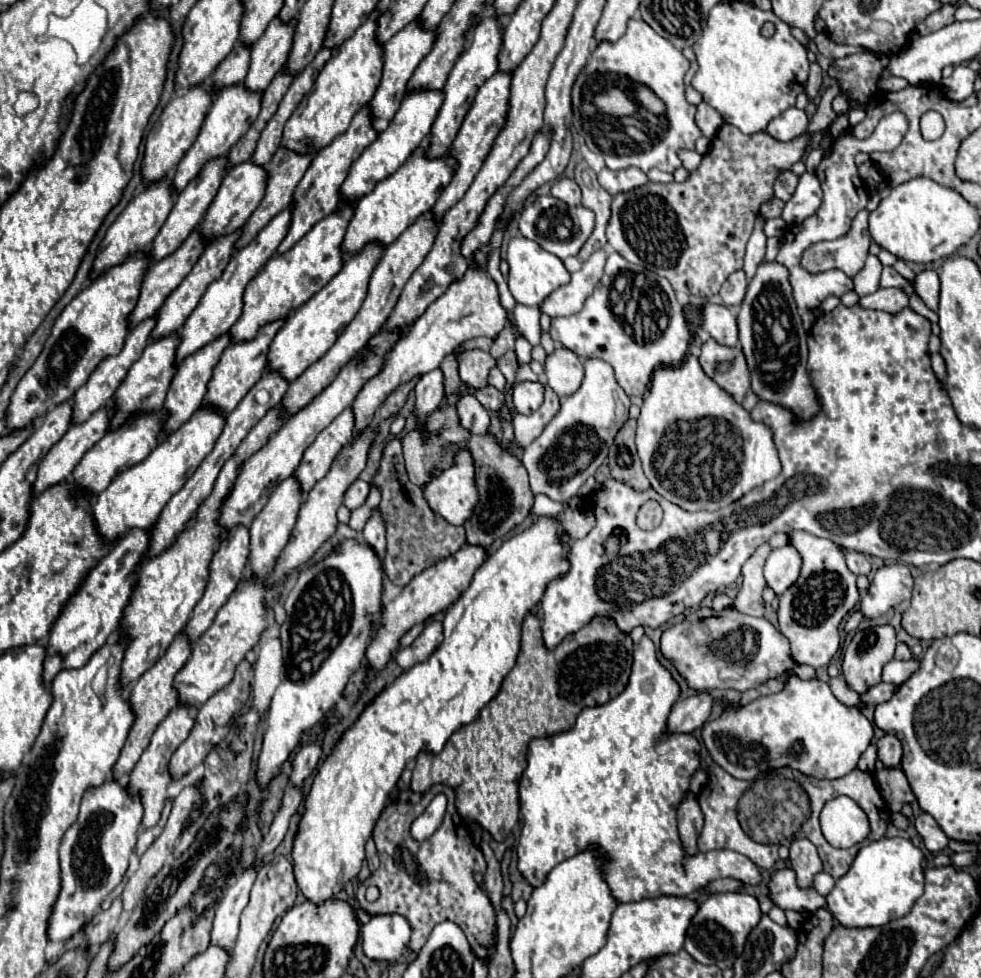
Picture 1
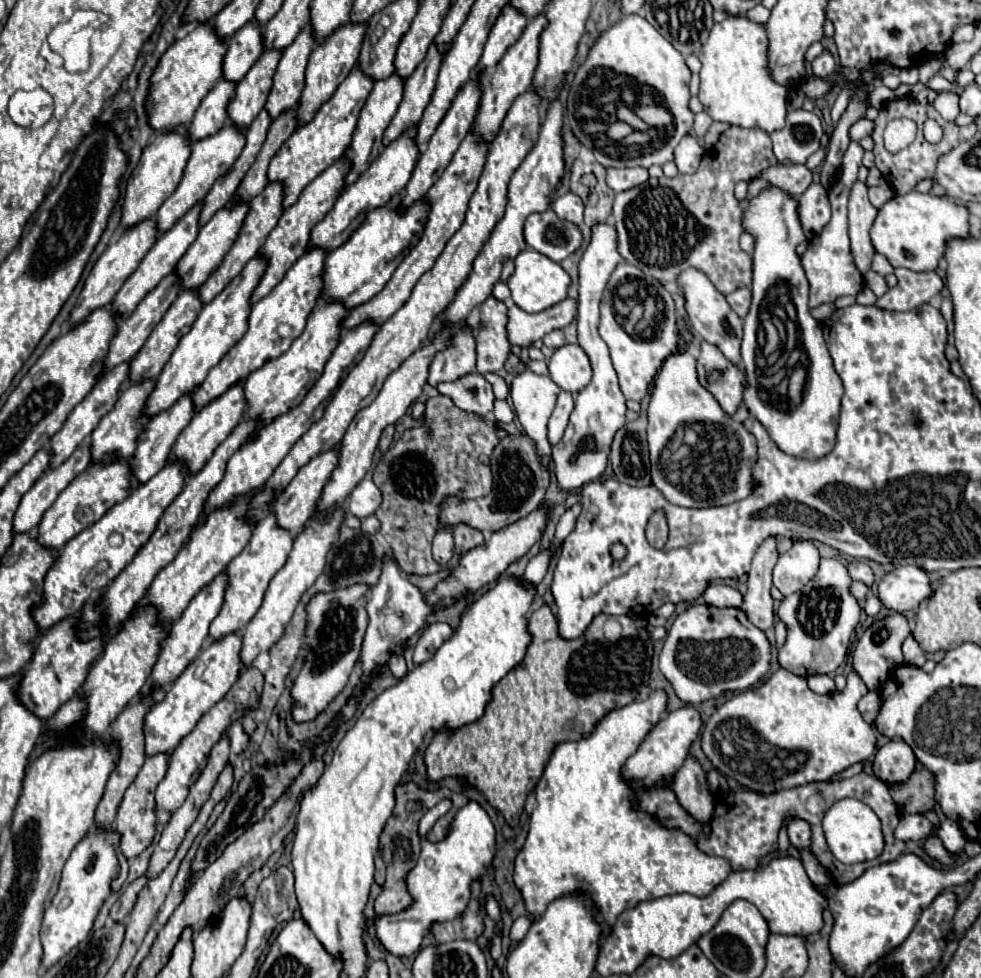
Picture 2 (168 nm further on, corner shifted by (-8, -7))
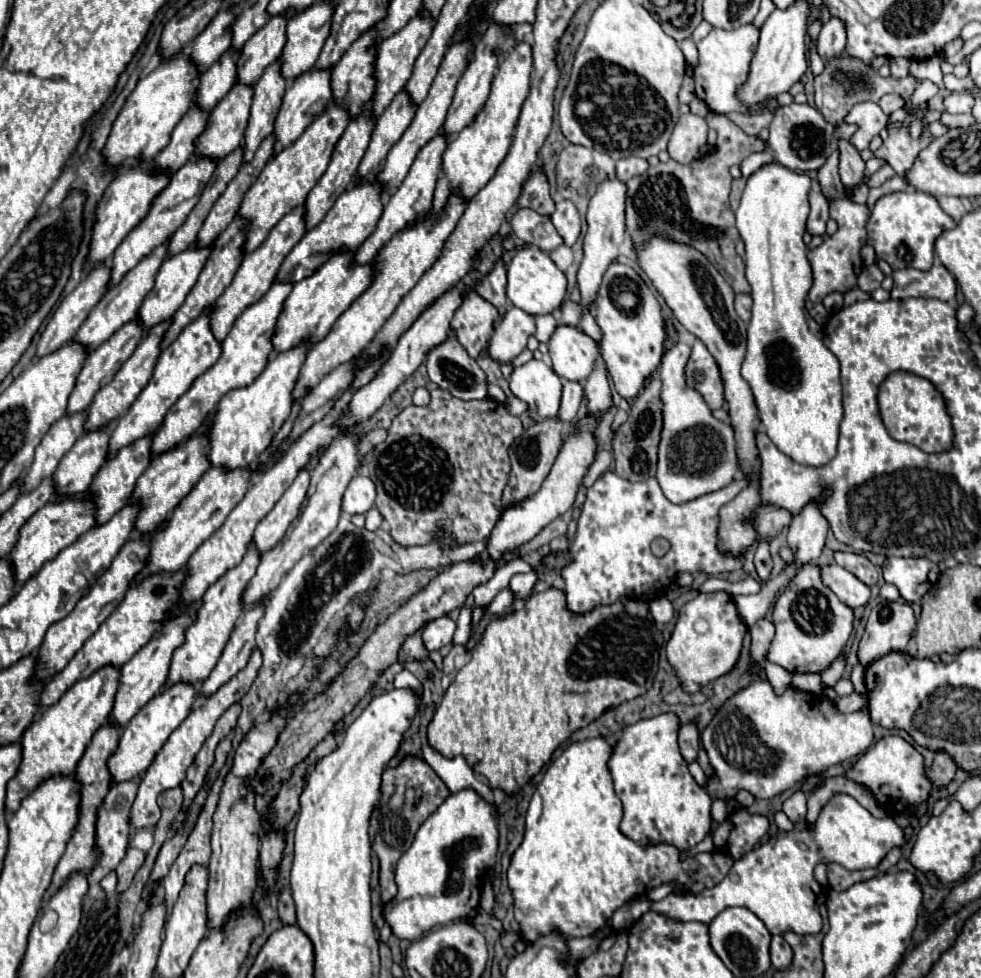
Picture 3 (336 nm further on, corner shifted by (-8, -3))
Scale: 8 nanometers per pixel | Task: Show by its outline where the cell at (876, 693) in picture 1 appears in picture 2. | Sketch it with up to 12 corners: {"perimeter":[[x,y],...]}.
{"perimeter":[[870,691],[858,703],[866,723],[874,723],[882,693]]}

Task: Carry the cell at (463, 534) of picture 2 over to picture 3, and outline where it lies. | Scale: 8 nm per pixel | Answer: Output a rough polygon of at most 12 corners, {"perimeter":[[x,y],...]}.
{"perimeter":[[434,389],[366,475],[400,545],[488,539],[520,417]]}

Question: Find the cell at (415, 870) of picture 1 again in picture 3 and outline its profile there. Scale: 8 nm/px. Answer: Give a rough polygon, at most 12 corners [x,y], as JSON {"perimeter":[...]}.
{"perimeter":[[406,755],[386,767],[368,835],[382,901],[424,819],[450,795],[432,767]]}

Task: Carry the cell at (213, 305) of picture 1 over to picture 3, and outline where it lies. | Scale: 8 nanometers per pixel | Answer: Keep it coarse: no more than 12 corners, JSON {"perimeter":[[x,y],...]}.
{"perimeter":[[206,311],[158,357],[112,429],[108,459],[158,429],[222,349]]}

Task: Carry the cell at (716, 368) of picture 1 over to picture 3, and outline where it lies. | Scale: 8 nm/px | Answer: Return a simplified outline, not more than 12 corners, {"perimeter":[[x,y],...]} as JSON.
{"perimeter":[[700,339],[686,373],[712,411],[724,405],[718,365]]}

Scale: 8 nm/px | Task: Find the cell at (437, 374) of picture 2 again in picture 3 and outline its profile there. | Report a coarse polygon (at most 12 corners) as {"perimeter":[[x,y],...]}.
{"perimeter":[[466,289],[452,329],[472,359],[492,337],[498,309]]}

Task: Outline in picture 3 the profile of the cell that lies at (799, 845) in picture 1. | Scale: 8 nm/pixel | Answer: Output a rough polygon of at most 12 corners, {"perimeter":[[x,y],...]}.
{"perimeter":[[796,791],[782,803],[792,823],[806,819],[806,793]]}

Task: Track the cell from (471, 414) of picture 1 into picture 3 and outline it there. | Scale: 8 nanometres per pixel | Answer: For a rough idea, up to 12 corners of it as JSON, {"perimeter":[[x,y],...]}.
{"perimeter":[[456,333],[426,355],[428,377],[458,399],[486,399],[486,375]]}

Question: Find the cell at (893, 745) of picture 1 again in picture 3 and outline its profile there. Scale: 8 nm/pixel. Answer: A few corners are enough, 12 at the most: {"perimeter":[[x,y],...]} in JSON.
{"perimeter":[[900,735],[846,773],[892,817],[922,817],[932,783]]}

